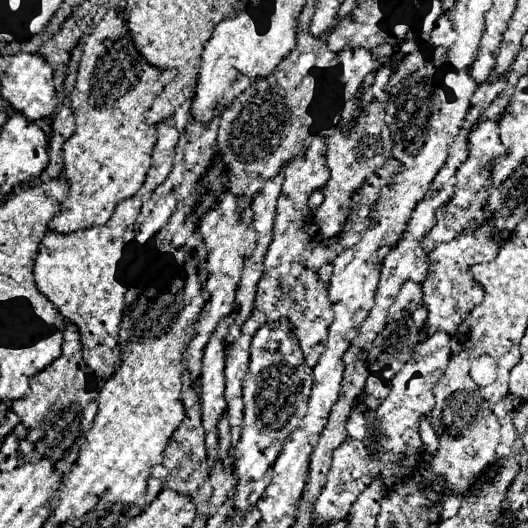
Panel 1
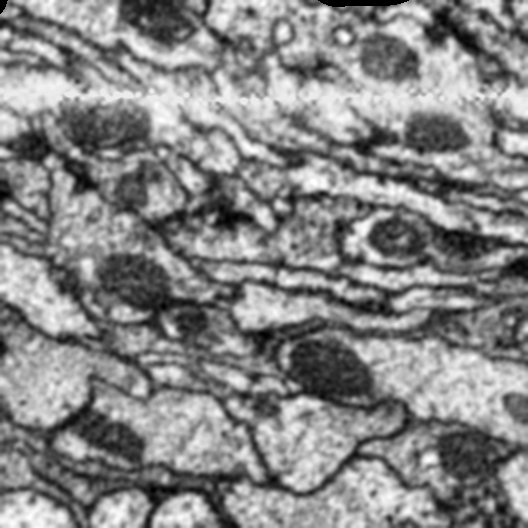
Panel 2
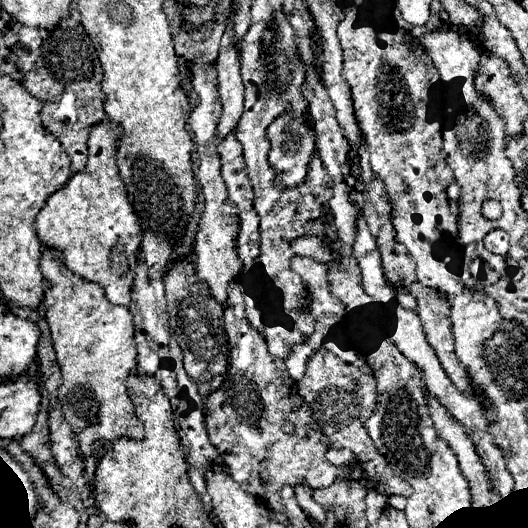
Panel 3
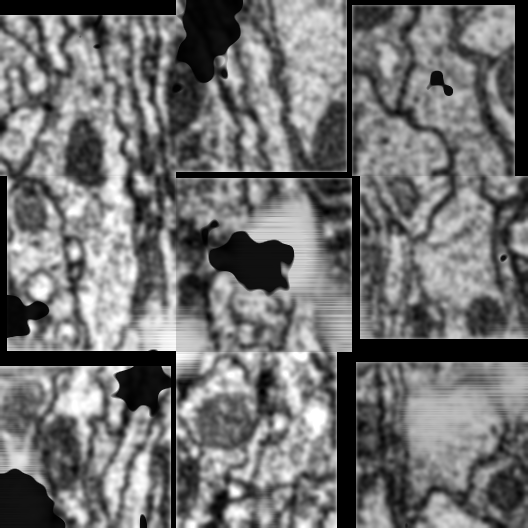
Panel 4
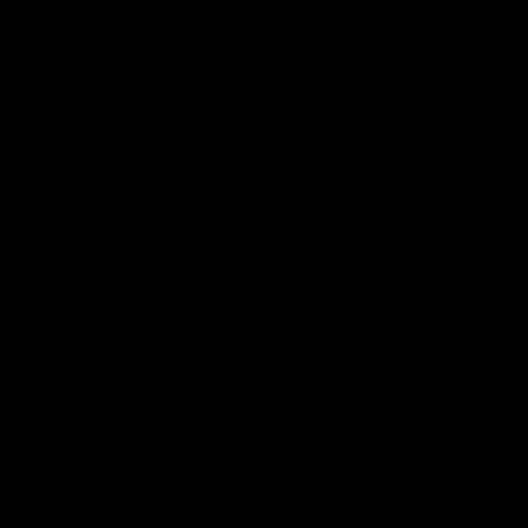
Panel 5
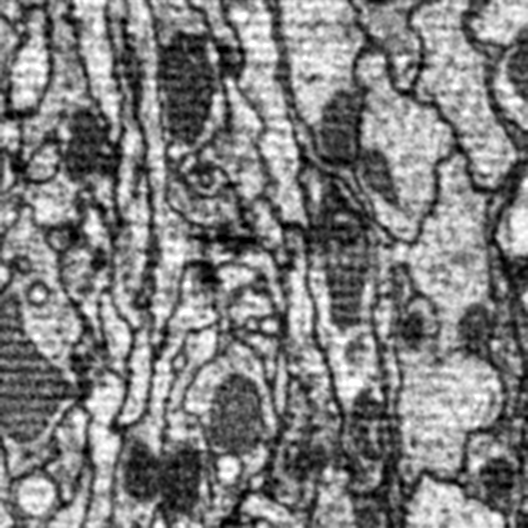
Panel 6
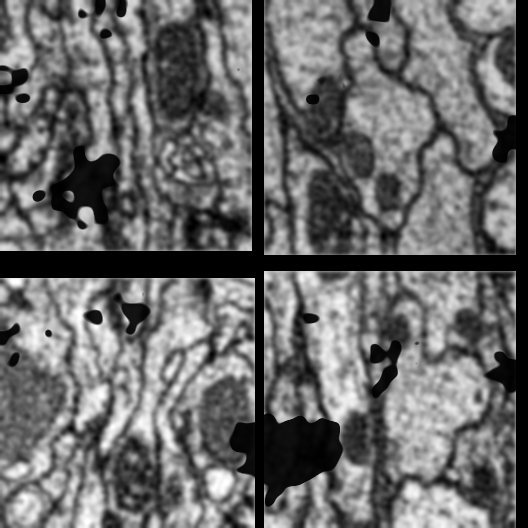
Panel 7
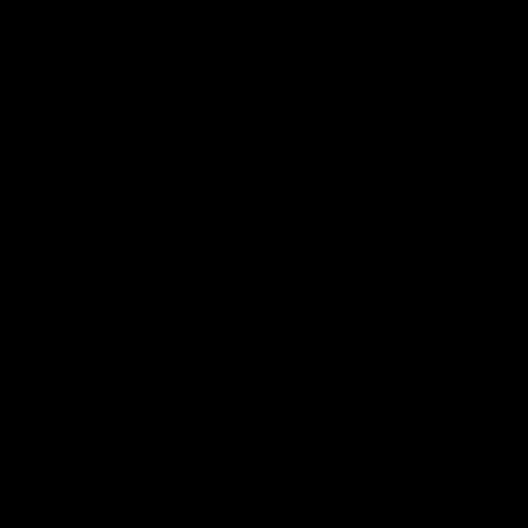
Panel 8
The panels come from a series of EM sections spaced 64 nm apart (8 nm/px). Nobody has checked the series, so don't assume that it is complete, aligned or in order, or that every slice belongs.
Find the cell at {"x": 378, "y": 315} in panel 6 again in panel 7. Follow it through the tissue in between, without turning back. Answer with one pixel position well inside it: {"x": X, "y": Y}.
{"x": 370, "y": 335}

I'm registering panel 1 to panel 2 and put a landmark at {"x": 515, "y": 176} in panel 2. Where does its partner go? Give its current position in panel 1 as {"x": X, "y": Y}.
{"x": 329, "y": 515}

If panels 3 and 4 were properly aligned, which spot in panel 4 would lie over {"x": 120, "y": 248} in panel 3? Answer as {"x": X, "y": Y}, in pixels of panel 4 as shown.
{"x": 401, "y": 189}

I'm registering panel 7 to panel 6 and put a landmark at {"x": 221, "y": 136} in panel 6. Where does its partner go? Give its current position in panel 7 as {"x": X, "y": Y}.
{"x": 209, "y": 123}

